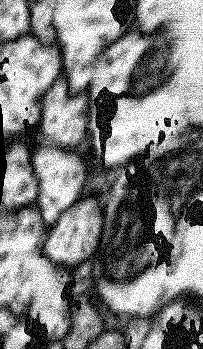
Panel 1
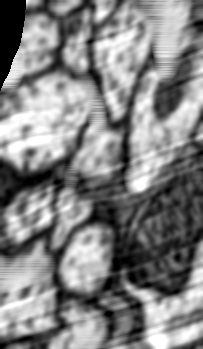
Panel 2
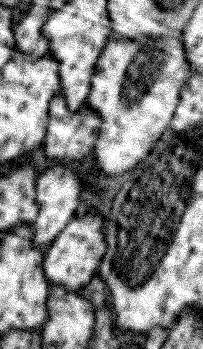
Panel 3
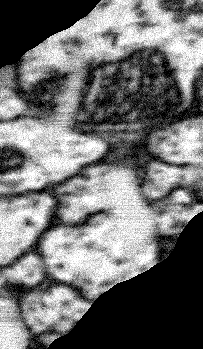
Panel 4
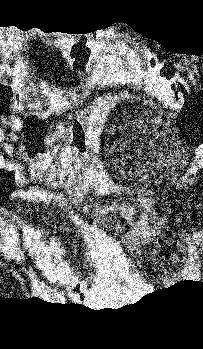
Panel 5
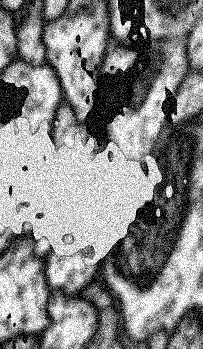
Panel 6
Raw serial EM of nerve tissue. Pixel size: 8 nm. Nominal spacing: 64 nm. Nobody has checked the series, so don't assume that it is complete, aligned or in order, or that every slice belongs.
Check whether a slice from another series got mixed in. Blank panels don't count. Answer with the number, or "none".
5

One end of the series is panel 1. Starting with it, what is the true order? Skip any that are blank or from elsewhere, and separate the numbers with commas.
1, 3, 6, 2, 4

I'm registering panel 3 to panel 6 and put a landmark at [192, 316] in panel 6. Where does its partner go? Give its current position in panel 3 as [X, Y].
[193, 317]

